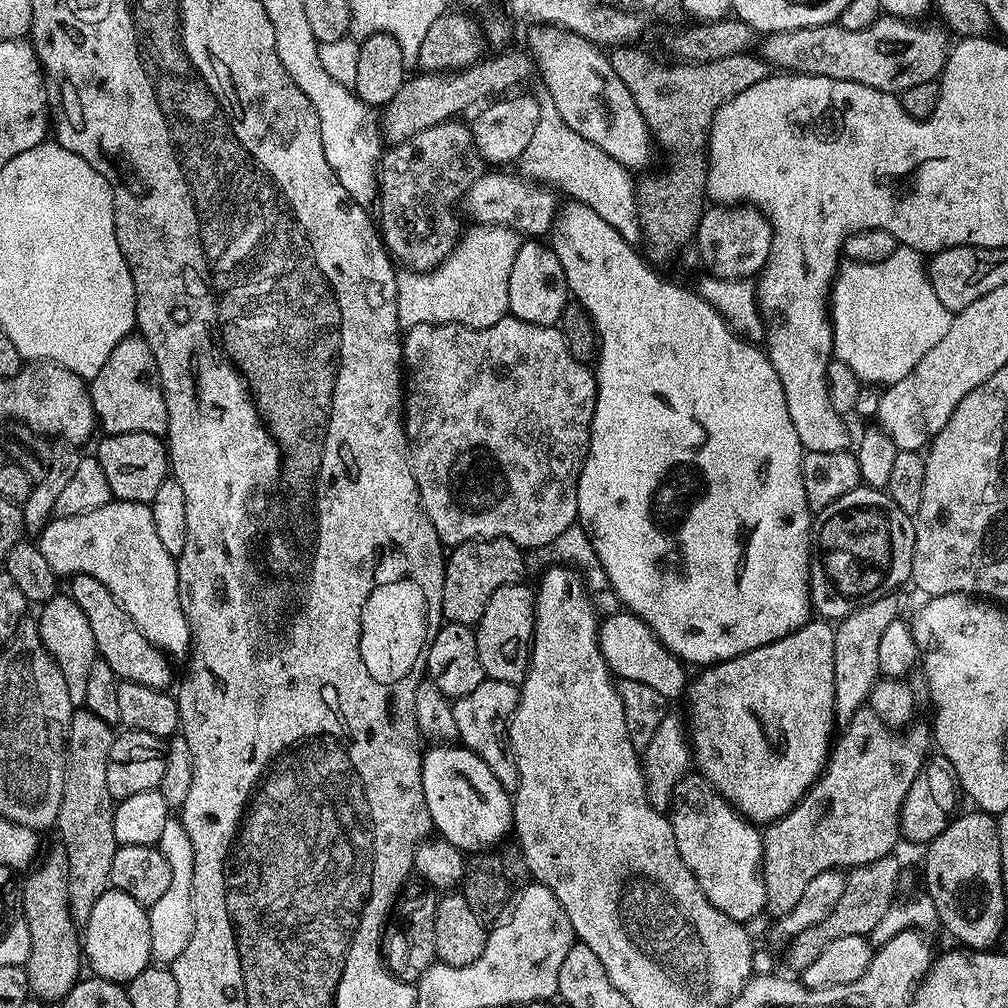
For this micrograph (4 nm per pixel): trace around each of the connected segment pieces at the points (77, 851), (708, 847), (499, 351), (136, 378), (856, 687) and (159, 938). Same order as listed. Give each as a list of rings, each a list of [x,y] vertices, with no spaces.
[[[76,710],[66,733],[66,771],[62,802],[58,806],[55,827],[64,843],[63,859],[68,870],[68,905],[72,921],[87,925],[90,914],[103,892],[109,891],[110,862],[118,847],[112,833],[113,801],[106,786],[106,762],[114,739],[113,725],[87,710]]]
[[[685,779],[682,786],[677,787],[674,792],[675,800],[670,812],[670,823],[676,849],[709,902],[718,910],[722,910],[722,914],[726,914],[731,920],[745,922],[744,920],[750,919],[751,916],[765,911],[764,883],[758,875],[758,867],[762,862],[761,833],[727,800],[722,799],[711,784],[696,780]]]
[[[511,314],[489,328],[467,328],[465,324],[414,324],[402,336],[402,415],[408,437],[408,458],[420,494],[421,509],[435,535],[448,546],[467,540],[502,539],[514,542],[521,550],[551,545],[556,536],[573,525],[578,513],[573,500],[574,477],[578,461],[590,435],[594,407],[594,372],[583,359],[570,354],[559,327],[528,324]]]
[[[139,334],[122,338],[122,342],[110,350],[106,366],[102,366],[90,382],[90,391],[99,427],[105,428],[103,431],[107,435],[145,432],[163,437],[167,433],[166,402],[164,391],[160,389],[160,378],[156,375],[154,354],[150,354],[150,346],[146,346]]]
[[[880,596],[869,599],[861,608],[856,608],[844,621],[835,625],[834,631],[834,688],[837,693],[845,692],[852,696],[855,692],[867,694],[878,678],[878,642],[886,630],[888,621],[897,619],[896,600],[892,596]]]
[[[169,819],[168,825],[162,826],[162,838],[159,848],[168,859],[170,866],[170,886],[158,902],[150,905],[152,921],[152,960],[157,965],[168,966],[184,949],[184,941],[192,933],[192,866],[193,850],[190,838],[184,833],[184,826],[179,819]]]

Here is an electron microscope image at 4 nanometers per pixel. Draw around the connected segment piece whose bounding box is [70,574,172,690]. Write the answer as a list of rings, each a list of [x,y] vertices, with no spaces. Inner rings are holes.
[[[88,574],[71,577],[70,584],[72,600],[90,622],[99,659],[105,660],[120,680],[138,682],[142,686],[161,690],[167,689],[167,684],[172,680],[168,666],[169,657],[144,637],[142,630],[138,630],[138,626],[130,618],[130,614],[126,614],[126,610],[122,610],[120,603],[112,597],[110,590],[106,590],[102,582],[90,578]]]

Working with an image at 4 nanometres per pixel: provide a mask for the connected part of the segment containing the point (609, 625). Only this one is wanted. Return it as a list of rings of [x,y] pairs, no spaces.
[[[619,612],[605,617],[597,629],[597,640],[604,662],[615,677],[640,681],[644,685],[650,686],[666,700],[683,695],[688,682],[683,661],[665,650],[660,640],[640,620],[639,616],[629,612]]]

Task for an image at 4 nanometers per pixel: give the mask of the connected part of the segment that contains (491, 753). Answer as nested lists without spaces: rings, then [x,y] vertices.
[[[485,678],[481,684],[474,686],[474,690],[470,690],[470,694],[461,696],[452,704],[452,713],[458,722],[459,743],[484,759],[494,778],[498,778],[500,785],[509,794],[515,793],[520,781],[516,761],[506,747],[506,733],[519,700],[520,690],[517,685]]]

